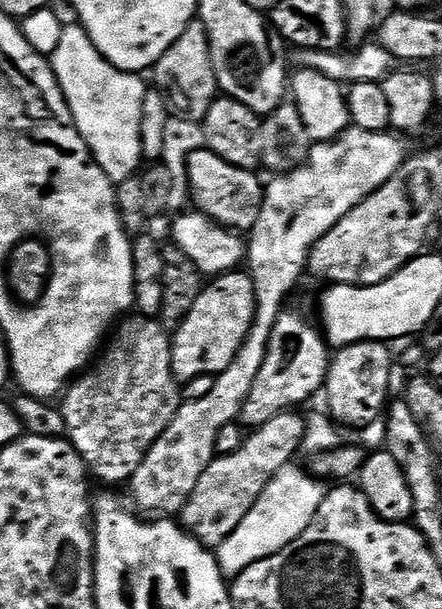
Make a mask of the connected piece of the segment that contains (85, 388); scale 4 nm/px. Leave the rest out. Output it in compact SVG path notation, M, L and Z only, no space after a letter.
M138 314L128 315L114 329L110 340L106 345L107 353L98 357L99 365L97 360L94 367L72 379L62 397L61 411L67 427L66 439L70 440L77 454L81 454L90 475L107 484L119 484L122 480L123 483L130 481L153 442L157 442L169 422L173 422L181 403L181 384L176 380L171 365L172 337L158 319Z

